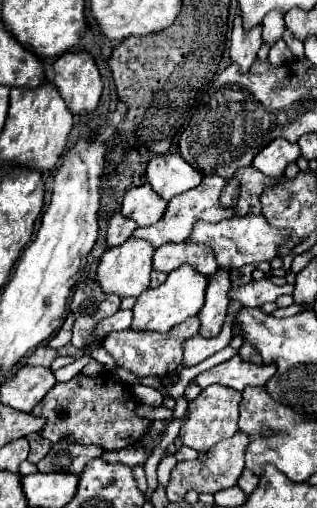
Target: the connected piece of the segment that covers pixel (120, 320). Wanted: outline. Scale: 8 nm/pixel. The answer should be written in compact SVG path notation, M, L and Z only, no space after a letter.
M120 310L116 312L114 316L102 320L98 326L96 326L96 336L98 338L104 338L106 334L114 332L114 330L128 330L132 324L132 310Z

